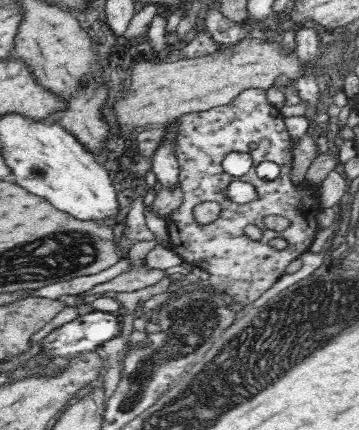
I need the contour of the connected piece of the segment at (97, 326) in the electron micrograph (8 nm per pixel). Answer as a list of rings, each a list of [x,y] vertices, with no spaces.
[[[92,311],[52,330],[42,339],[46,356],[73,358],[86,351],[101,347],[104,342],[118,336],[122,313]]]

